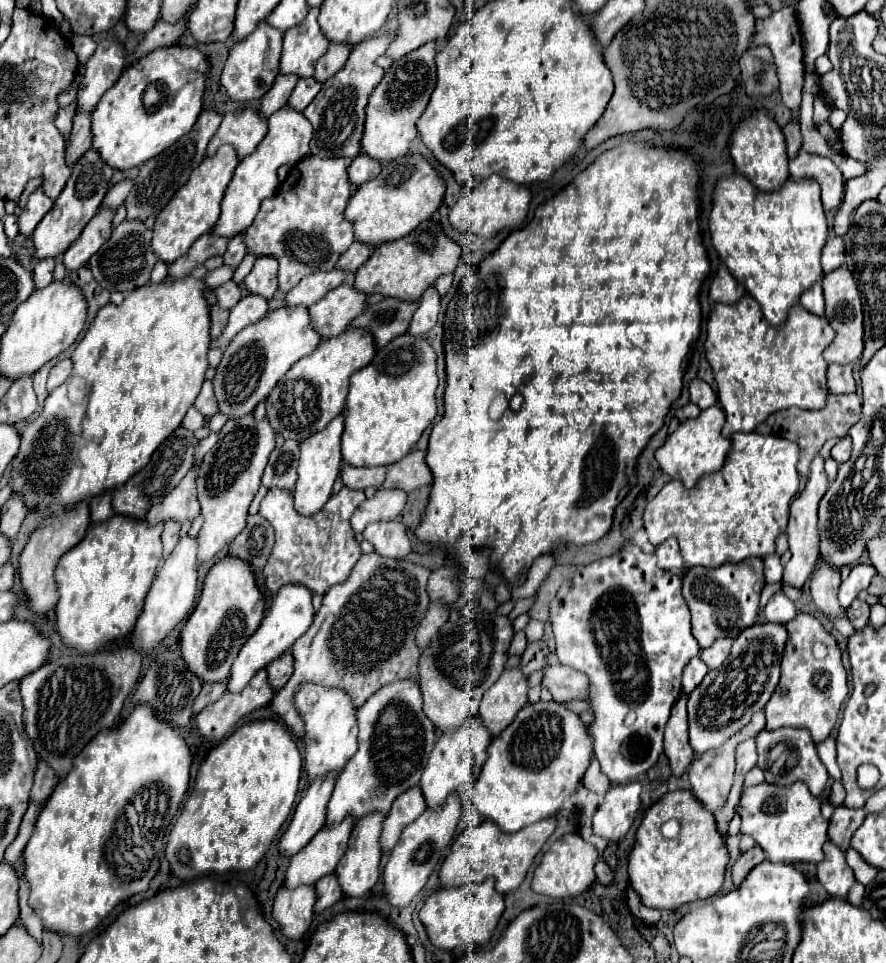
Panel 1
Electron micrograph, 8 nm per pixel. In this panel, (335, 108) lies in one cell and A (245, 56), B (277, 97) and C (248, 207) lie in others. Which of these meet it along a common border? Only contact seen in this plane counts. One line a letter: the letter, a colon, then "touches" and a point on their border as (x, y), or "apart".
A: apart
B: apart
C: touches (312, 131)

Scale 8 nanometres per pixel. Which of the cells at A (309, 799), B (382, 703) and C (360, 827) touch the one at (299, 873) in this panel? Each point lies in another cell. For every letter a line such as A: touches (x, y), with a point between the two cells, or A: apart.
A: touches (307, 843)
B: touches (341, 822)
C: touches (346, 849)

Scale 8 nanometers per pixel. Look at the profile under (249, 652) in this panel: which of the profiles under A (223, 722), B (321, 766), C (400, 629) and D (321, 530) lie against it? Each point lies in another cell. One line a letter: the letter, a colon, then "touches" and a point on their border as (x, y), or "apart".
A: touches (247, 684)
B: apart
C: touches (304, 633)
D: touches (294, 583)

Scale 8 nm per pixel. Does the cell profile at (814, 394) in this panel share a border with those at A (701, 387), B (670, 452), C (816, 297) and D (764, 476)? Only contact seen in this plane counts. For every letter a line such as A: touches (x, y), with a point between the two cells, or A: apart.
A: touches (716, 396)
B: touches (724, 421)
C: touches (810, 311)
D: touches (742, 431)

